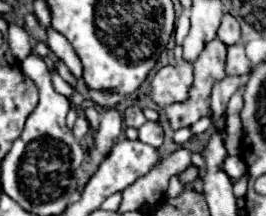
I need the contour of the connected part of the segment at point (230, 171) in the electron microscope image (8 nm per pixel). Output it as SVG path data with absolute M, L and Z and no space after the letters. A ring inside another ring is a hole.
M226 156L224 164L222 164L222 170L224 170L230 178L238 178L238 176L242 176L242 174L246 172L246 166L244 166L244 162L242 162L240 156Z

